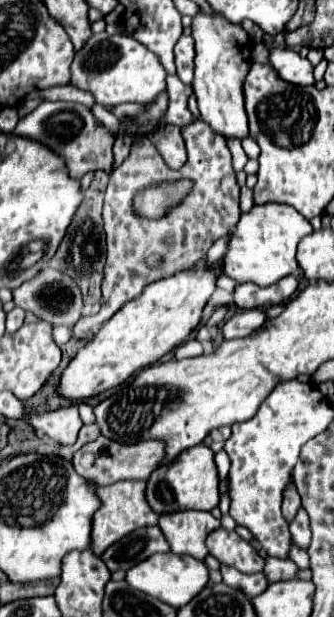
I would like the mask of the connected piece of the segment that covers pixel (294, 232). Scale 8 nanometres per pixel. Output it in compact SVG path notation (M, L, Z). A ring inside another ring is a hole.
M287 204L253 206L247 214L241 214L241 220L231 236L229 250L223 258L223 272L235 282L255 282L259 286L275 284L299 268L295 260L297 244L311 232L313 226L309 220Z

